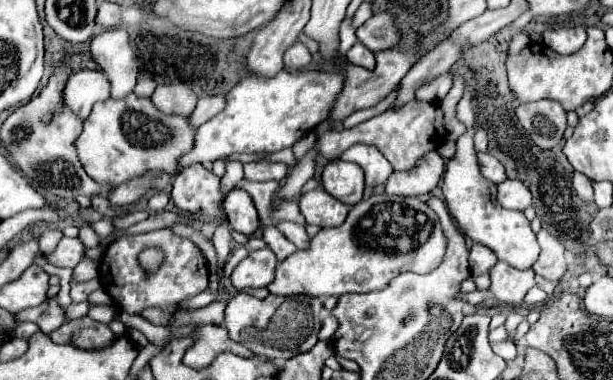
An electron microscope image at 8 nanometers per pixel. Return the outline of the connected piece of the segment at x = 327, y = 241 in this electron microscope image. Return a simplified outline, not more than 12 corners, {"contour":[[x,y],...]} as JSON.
{"contour":[[373,194],[275,268],[267,290],[367,294],[443,260],[421,198]]}

